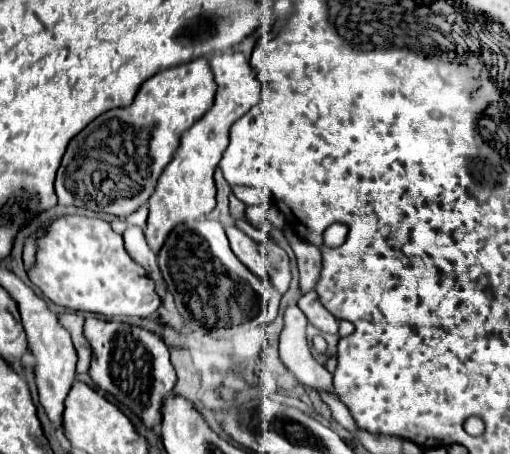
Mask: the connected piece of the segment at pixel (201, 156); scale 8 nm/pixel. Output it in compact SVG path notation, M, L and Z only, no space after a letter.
M223 53L213 55L209 59L209 67L213 71L217 93L211 109L187 131L181 135L181 143L159 177L157 189L149 199L149 217L145 227L145 239L149 247L157 253L165 243L169 231L185 223L189 219L199 219L215 209L215 181L213 173L221 161L223 151L229 145L229 129L231 125L243 117L253 105L259 103L261 83L255 77L253 67L245 59L243 53Z

